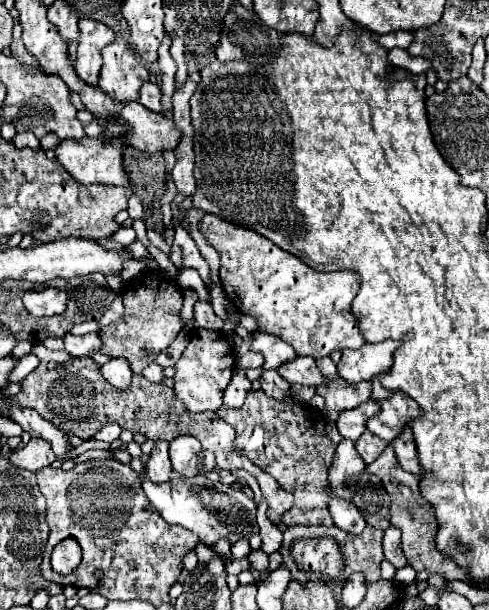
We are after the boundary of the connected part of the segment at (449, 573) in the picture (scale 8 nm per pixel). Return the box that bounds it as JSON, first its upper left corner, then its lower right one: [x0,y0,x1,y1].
[368,446,468,582]

